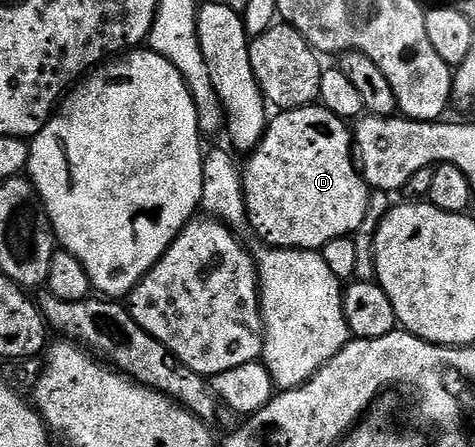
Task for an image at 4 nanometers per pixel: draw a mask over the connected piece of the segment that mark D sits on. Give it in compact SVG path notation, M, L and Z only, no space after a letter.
M320 105L281 111L268 120L265 135L257 148L243 163L241 189L245 193L245 213L248 226L253 226L262 244L270 247L290 247L300 251L315 251L335 237L352 236L369 215L371 188L365 182L355 162L355 143L346 120Z

